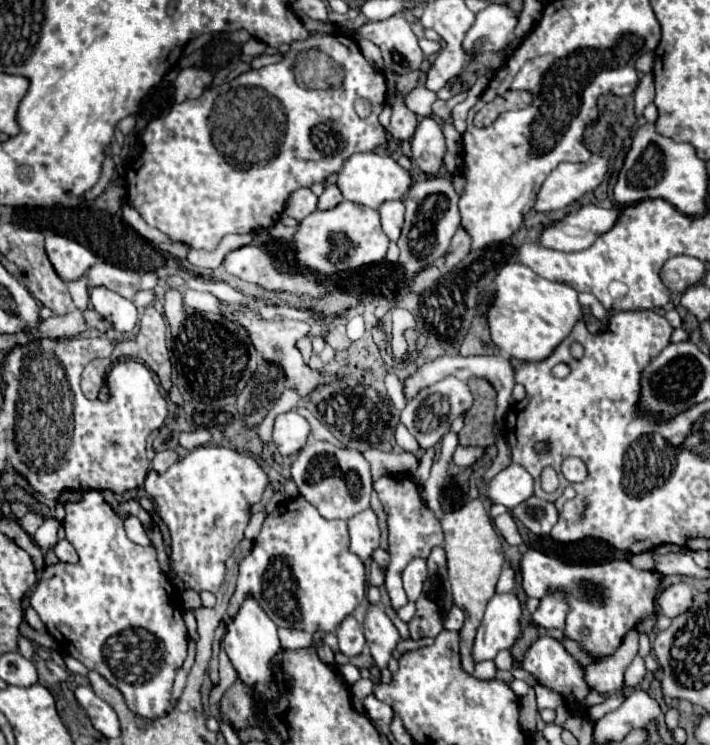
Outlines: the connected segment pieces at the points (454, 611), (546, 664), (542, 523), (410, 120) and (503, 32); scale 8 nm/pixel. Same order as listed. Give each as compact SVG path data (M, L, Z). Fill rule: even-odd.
M452 607L450 613L448 613L448 619L444 623L444 629L450 629L450 631L460 631L464 625L464 611L460 607Z
M540 637L538 641L534 641L530 645L530 649L526 651L524 661L522 663L514 663L514 665L522 667L528 673L532 673L540 681L540 685L562 693L562 697L566 699L566 705L570 705L572 709L576 709L576 701L584 699L590 693L590 687L584 681L582 667L572 659L572 655L568 655L568 651L562 647L562 643L558 643L552 637Z
M530 497L528 501L524 501L516 509L512 509L512 513L536 535L548 535L550 529L558 521L558 511L556 511L554 503L544 501L540 497ZM552 519L554 519L554 525L552 525Z
M398 95L398 103L392 107L392 121L386 131L396 141L406 141L414 135L416 125L418 125L418 117L404 105L404 97Z
M490 3L476 15L476 21L468 29L462 47L468 55L484 51L502 51L510 43L516 23L518 15L508 5Z

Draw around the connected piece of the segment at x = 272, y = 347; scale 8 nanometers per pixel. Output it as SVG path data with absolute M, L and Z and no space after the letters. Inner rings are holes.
M254 311L246 313L244 317L234 317L234 315L226 313L226 317L238 321L240 325L244 325L244 327L248 329L250 339L252 339L254 347L258 349L258 353L260 353L266 361L280 365L280 367L284 369L284 373L286 373L286 385L288 385L288 387L296 387L302 397L304 397L306 393L310 393L312 389L316 389L318 385L324 385L324 383L332 383L332 381L334 381L332 377L324 377L322 373L312 371L312 369L302 361L302 355L300 355L300 351L296 349L296 341L302 339L302 337L308 333L308 329L310 329L308 323L304 323L304 321L288 321L288 319L266 321L266 319L262 319L262 317L260 317L258 313L254 313Z

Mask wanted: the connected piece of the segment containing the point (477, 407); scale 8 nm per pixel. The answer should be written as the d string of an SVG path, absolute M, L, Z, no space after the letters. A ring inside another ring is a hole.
M470 379L468 387L474 395L474 405L464 417L464 427L458 433L460 445L488 447L494 443L494 413L496 413L496 391L484 379Z

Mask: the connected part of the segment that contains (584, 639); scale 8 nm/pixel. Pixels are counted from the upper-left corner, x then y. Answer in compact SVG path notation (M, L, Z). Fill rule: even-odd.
M528 549L522 557L522 587L526 595L542 599L552 591L562 591L570 605L564 635L578 641L594 661L610 657L622 645L622 639L630 629L654 615L662 579L662 573L640 571L626 559L602 565L570 565L536 549ZM584 631L588 631L588 635L584 635Z

